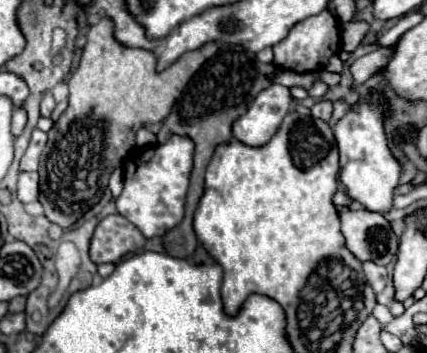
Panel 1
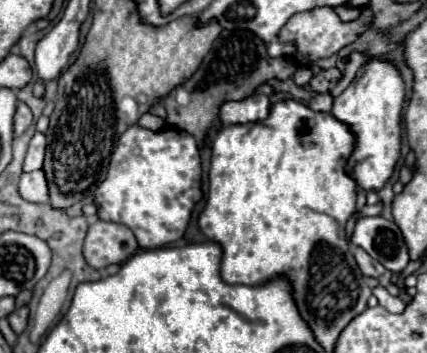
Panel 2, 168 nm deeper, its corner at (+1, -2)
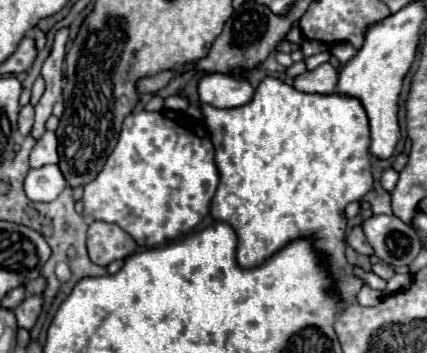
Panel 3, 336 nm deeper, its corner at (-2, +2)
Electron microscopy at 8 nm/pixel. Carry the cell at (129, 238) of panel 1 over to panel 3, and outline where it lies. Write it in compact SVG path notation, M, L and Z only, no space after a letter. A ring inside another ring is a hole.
M94 221L88 229L88 255L96 265L106 267L136 251L136 241L118 225Z

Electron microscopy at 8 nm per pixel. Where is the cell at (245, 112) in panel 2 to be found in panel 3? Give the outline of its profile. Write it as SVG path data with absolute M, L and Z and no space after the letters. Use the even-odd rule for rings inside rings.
M204 75L198 83L198 95L202 103L210 103L218 109L246 105L254 89L248 81L230 77L230 75Z

